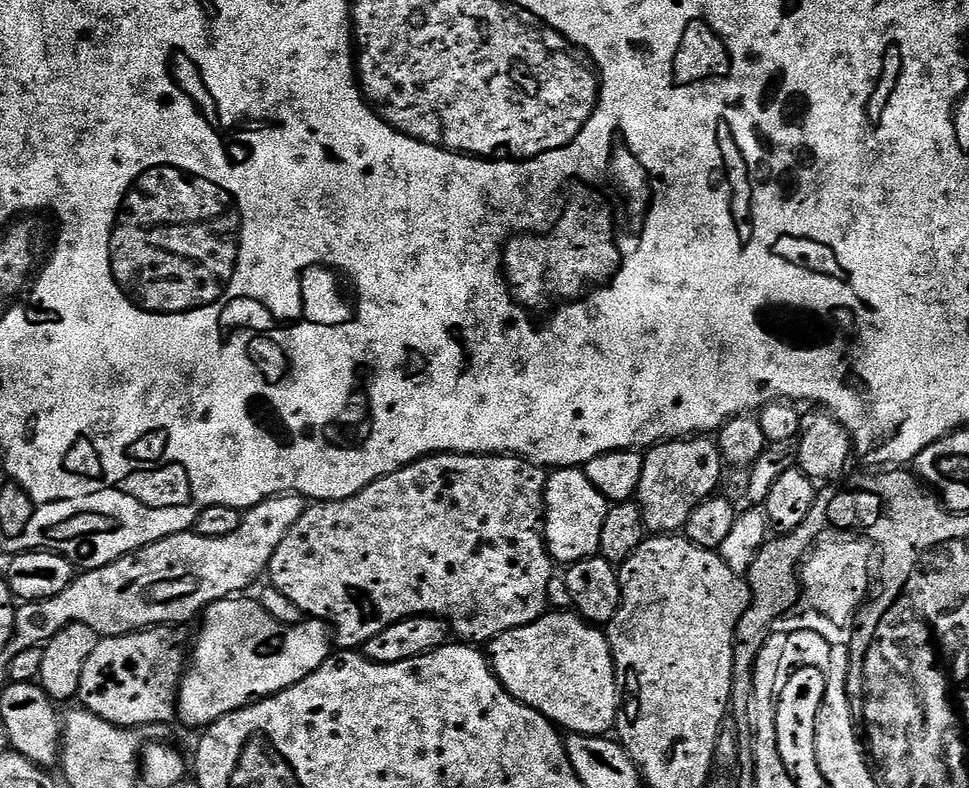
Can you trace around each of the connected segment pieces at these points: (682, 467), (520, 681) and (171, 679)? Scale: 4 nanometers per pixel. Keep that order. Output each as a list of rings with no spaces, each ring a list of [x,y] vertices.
[[[704,434],[695,438],[665,440],[649,447],[642,466],[642,482],[635,495],[645,529],[652,534],[679,533],[692,511],[719,489],[721,467],[719,443]]]
[[[556,610],[532,624],[506,630],[490,641],[486,652],[494,674],[515,700],[538,710],[569,733],[603,737],[615,729],[616,709],[620,707],[612,651],[599,627],[568,614]]]
[[[161,626],[99,639],[82,670],[79,703],[120,728],[143,728],[174,720],[178,689],[188,660],[188,641],[181,632],[176,626]]]

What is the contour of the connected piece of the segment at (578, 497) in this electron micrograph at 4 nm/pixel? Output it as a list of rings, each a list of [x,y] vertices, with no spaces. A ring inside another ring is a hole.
[[[579,467],[548,472],[544,487],[544,538],[557,565],[571,566],[599,553],[602,525],[606,523],[609,507],[610,501],[594,490],[594,482]]]

